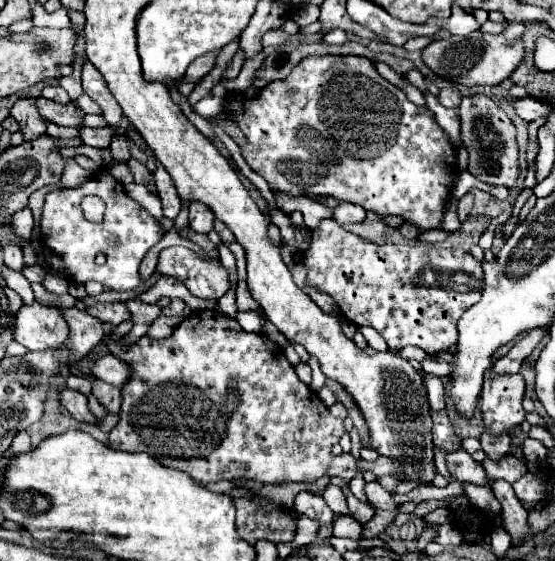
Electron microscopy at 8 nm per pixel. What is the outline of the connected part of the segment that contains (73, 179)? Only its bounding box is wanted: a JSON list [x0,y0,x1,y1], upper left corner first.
[59,159,91,187]

